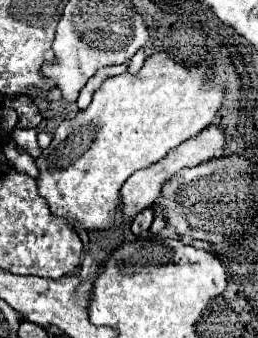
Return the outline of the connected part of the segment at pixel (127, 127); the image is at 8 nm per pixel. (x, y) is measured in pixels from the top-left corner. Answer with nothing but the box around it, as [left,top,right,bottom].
[35,52,225,230]

